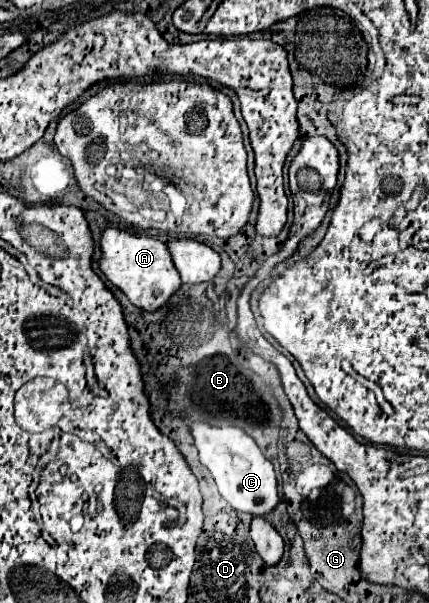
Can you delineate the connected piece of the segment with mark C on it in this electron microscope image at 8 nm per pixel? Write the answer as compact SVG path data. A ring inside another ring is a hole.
M187 415L183 419L189 425L193 443L199 451L199 461L209 469L213 475L217 489L221 497L235 509L243 513L253 513L253 515L265 515L275 505L279 503L277 495L277 479L271 461L261 453L253 437L249 437L243 429L235 425L223 425L223 427L213 427L209 423L201 421L189 421Z

